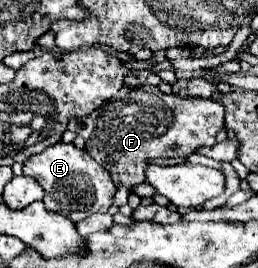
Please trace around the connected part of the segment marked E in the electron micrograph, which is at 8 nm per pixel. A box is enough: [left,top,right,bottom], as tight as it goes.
[23,144,117,222]

